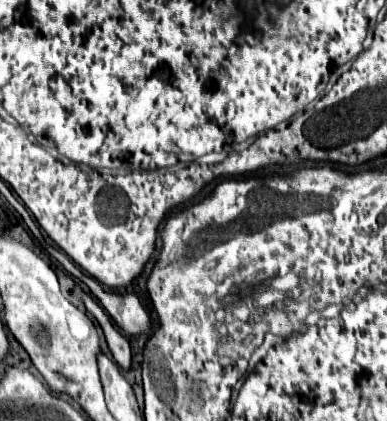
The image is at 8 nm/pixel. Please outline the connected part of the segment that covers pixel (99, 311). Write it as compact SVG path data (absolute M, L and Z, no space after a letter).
M84 293L84 305L86 309L96 317L96 321L100 323L102 331L104 331L104 337L106 337L106 343L114 355L114 361L124 369L128 371L130 365L132 365L132 353L130 353L130 343L128 339L112 325L112 319L106 315L106 311L92 299Z

